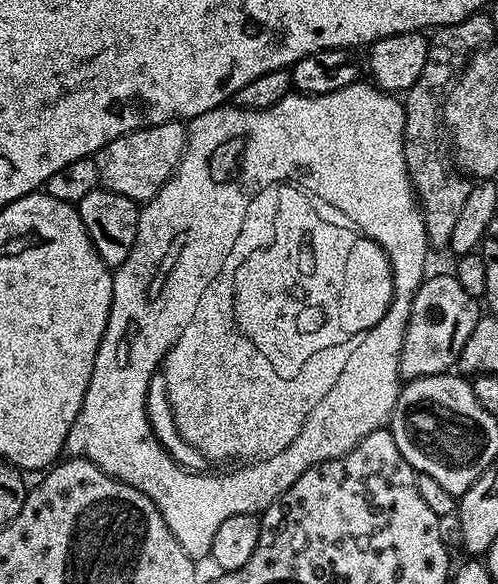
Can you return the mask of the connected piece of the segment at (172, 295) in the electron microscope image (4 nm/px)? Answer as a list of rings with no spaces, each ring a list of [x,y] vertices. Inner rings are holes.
[[[357,81],[346,85],[342,89],[338,89],[334,93],[326,93],[325,95],[289,93],[282,101],[278,101],[278,105],[274,105],[270,109],[262,109],[261,111],[251,111],[235,105],[225,105],[223,107],[215,107],[198,117],[194,117],[187,124],[184,156],[180,159],[175,173],[168,178],[166,185],[162,185],[162,189],[158,189],[158,193],[153,199],[149,199],[147,203],[140,207],[138,237],[134,241],[134,249],[130,249],[130,257],[126,257],[126,261],[122,261],[122,265],[115,268],[112,276],[112,304],[110,305],[110,311],[194,311],[194,309],[200,309],[202,305],[206,307],[210,303],[210,299],[206,295],[206,289],[208,289],[206,283],[216,273],[224,273],[222,269],[236,269],[236,271],[228,271],[228,273],[236,273],[234,275],[236,283],[238,283],[238,277],[242,275],[242,269],[244,269],[246,289],[248,289],[248,281],[250,281],[250,285],[254,281],[256,283],[274,283],[274,281],[284,281],[286,283],[286,281],[292,281],[292,279],[284,279],[284,275],[286,275],[286,271],[292,271],[292,267],[296,267],[298,263],[302,265],[302,257],[312,257],[312,233],[314,233],[316,227],[310,223],[310,219],[306,219],[306,223],[300,223],[300,221],[290,223],[290,213],[282,213],[280,211],[280,193],[282,193],[282,189],[294,189],[296,193],[300,193],[300,197],[304,201],[326,201],[326,203],[330,203],[332,207],[336,207],[338,211],[344,213],[344,215],[314,215],[312,213],[312,217],[316,217],[316,219],[318,217],[350,217],[360,227],[358,233],[364,237],[364,241],[362,243],[354,243],[354,241],[350,243],[354,247],[348,247],[348,253],[346,253],[346,259],[344,259],[344,267],[338,271],[338,273],[342,273],[340,281],[336,283],[338,289],[334,289],[334,285],[332,285],[328,289],[328,295],[334,295],[334,291],[338,291],[336,295],[340,295],[340,303],[342,303],[344,311],[348,309],[348,313],[354,313],[354,309],[356,309],[356,313],[364,313],[364,327],[360,327],[356,323],[356,315],[352,315],[354,317],[352,323],[344,323],[344,321],[340,323],[338,321],[338,325],[342,325],[342,327],[338,327],[340,335],[334,335],[334,341],[328,341],[326,347],[316,347],[316,351],[308,351],[308,355],[306,355],[304,363],[298,367],[298,371],[294,375],[290,375],[290,377],[284,377],[284,375],[280,375],[274,369],[270,359],[256,345],[256,341],[246,333],[246,329],[242,325],[236,325],[236,321],[222,321],[222,323],[108,323],[106,325],[106,333],[98,345],[98,353],[94,361],[94,373],[90,377],[90,385],[86,389],[86,397],[82,401],[82,409],[78,413],[78,417],[74,417],[74,425],[70,425],[70,433],[64,442],[64,451],[69,456],[90,460],[91,463],[95,463],[96,466],[102,468],[110,478],[122,481],[126,485],[138,489],[146,497],[150,497],[152,504],[162,513],[170,533],[174,533],[174,537],[180,542],[182,549],[186,549],[186,553],[194,561],[207,560],[211,556],[212,546],[214,545],[214,533],[218,533],[218,528],[222,526],[222,521],[226,521],[226,517],[232,515],[224,509],[226,501],[228,501],[224,497],[224,493],[228,495],[230,489],[234,489],[230,483],[228,485],[226,483],[218,483],[218,489],[214,487],[214,491],[222,493],[222,495],[218,495],[220,501],[224,501],[220,507],[214,507],[214,511],[210,511],[210,507],[206,505],[206,491],[210,491],[210,485],[214,483],[214,481],[206,479],[206,473],[250,473],[250,475],[246,475],[246,479],[236,479],[234,485],[236,487],[238,487],[238,483],[240,483],[240,487],[246,485],[246,491],[250,493],[250,497],[246,501],[246,509],[248,509],[248,503],[250,503],[250,509],[255,509],[257,513],[262,513],[276,498],[282,493],[286,493],[286,489],[290,489],[290,485],[294,485],[294,481],[298,481],[298,477],[302,477],[302,473],[306,473],[306,469],[316,467],[327,459],[337,459],[346,453],[350,453],[350,449],[354,449],[358,445],[358,441],[362,441],[365,435],[381,430],[391,420],[392,410],[400,396],[402,386],[400,377],[402,341],[404,340],[406,325],[410,317],[410,305],[414,301],[421,283],[426,278],[424,266],[428,263],[430,244],[424,218],[416,201],[416,193],[412,190],[412,182],[408,176],[406,161],[404,160],[404,104],[395,94],[381,91],[379,87],[368,81],[365,81],[365,83]],[[308,367],[312,367],[314,369],[312,373],[318,375],[312,383],[322,387],[322,391],[316,393],[316,395],[322,395],[322,399],[324,399],[324,391],[326,391],[328,397],[316,409],[316,413],[310,417],[310,421],[308,421],[306,429],[302,431],[300,439],[286,441],[280,447],[272,447],[272,449],[254,453],[254,455],[262,455],[262,457],[258,457],[258,461],[240,461],[240,449],[242,449],[242,453],[248,453],[248,445],[240,445],[240,441],[236,441],[236,439],[240,439],[240,437],[248,439],[246,431],[256,431],[254,433],[256,439],[254,439],[254,447],[252,447],[252,451],[256,451],[256,449],[260,449],[260,445],[258,445],[260,443],[260,431],[262,431],[262,447],[264,447],[264,445],[278,443],[278,419],[282,419],[284,423],[286,421],[288,423],[290,421],[296,423],[296,407],[302,405],[300,401],[302,401],[304,393],[296,395],[296,391],[292,391],[292,383],[294,383],[296,375],[302,373]]]

